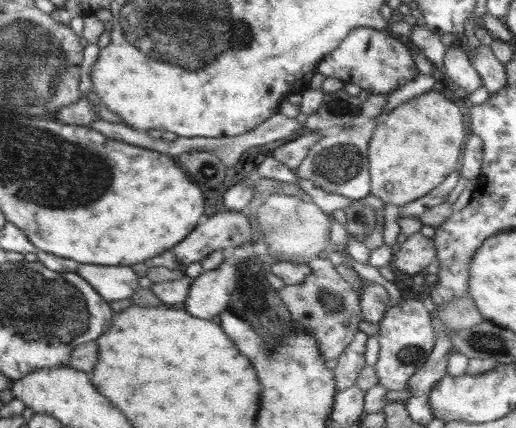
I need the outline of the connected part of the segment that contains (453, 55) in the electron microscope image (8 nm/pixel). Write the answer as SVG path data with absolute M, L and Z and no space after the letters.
M455 45L449 47L444 55L443 65L446 75L454 81L457 88L464 89L467 95L483 85L465 49Z

